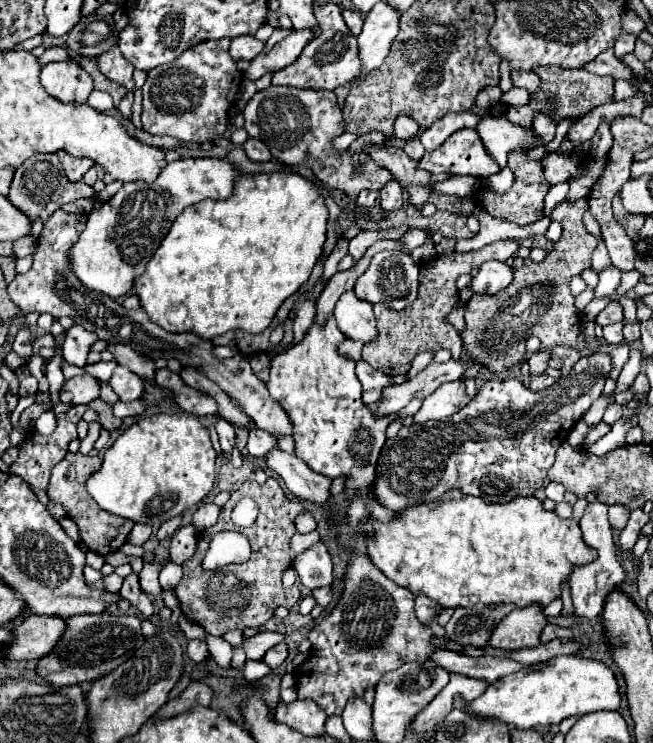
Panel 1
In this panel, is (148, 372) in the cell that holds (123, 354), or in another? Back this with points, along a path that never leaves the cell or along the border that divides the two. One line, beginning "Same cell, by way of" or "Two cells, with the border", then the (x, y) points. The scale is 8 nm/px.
Same cell, by way of (136, 362)

